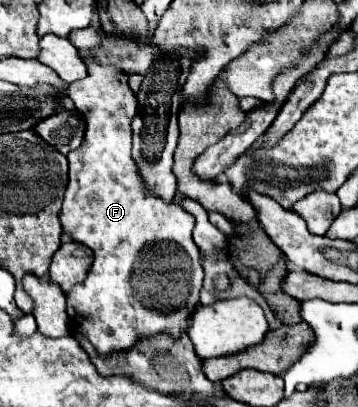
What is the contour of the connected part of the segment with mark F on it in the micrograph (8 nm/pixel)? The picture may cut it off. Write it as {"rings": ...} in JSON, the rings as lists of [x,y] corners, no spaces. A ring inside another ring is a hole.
{"rings":[[[94,26],[70,32],[68,40],[76,46],[80,58],[88,68],[88,76],[68,84],[68,96],[74,102],[78,116],[86,124],[84,140],[74,150],[68,152],[68,188],[64,194],[64,204],[60,210],[60,222],[64,234],[76,242],[88,246],[94,254],[92,270],[78,288],[72,288],[68,294],[68,322],[72,332],[82,332],[102,354],[118,352],[130,348],[136,340],[168,332],[174,340],[186,332],[188,314],[198,304],[198,294],[202,288],[202,264],[200,250],[192,240],[194,216],[180,206],[180,194],[168,204],[162,198],[150,194],[142,174],[132,160],[132,118],[138,114],[138,102],[134,92],[128,86],[128,74],[116,66],[102,66],[94,60],[92,54],[100,48],[100,32]],[[164,294],[182,294],[182,308],[170,308],[164,302]]]}

